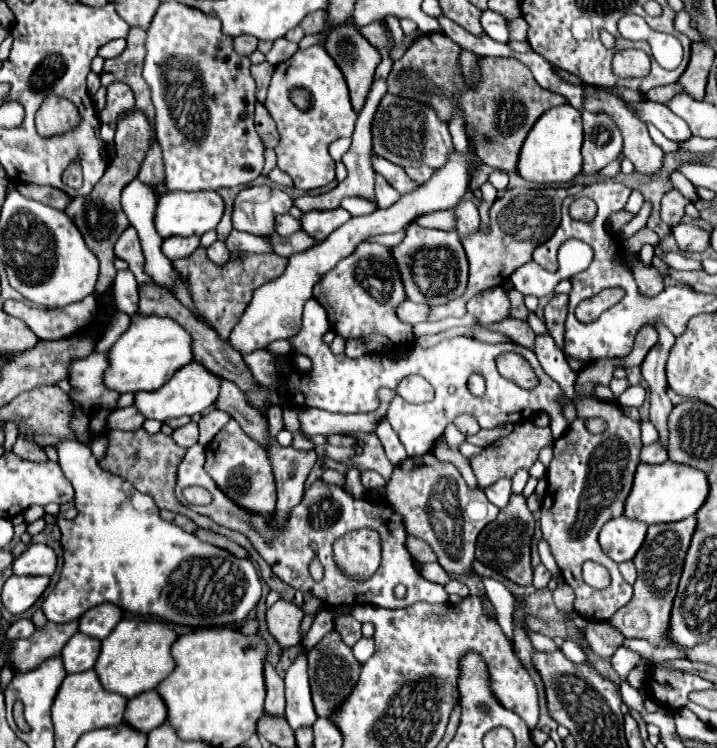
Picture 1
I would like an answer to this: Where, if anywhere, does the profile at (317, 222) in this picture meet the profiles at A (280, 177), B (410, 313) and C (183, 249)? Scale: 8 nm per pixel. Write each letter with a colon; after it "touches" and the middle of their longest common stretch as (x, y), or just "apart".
A: apart
B: apart
C: apart

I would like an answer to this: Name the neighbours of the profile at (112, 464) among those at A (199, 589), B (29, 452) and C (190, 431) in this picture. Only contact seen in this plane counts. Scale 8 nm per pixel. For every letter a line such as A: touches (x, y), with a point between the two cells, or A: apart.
A: touches (131, 484)
B: apart
C: touches (177, 443)

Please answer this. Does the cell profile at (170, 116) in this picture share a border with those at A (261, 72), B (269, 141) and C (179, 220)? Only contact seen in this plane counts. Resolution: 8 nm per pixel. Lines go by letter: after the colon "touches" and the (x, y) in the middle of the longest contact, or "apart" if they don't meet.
A: touches (254, 83)
B: touches (255, 126)
C: touches (193, 190)

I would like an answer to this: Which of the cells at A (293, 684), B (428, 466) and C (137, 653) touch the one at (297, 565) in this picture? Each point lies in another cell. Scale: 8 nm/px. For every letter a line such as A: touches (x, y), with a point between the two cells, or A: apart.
A: apart
B: touches (403, 521)
C: apart

